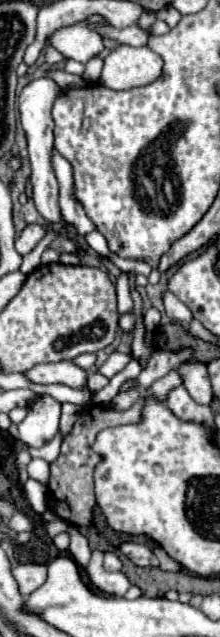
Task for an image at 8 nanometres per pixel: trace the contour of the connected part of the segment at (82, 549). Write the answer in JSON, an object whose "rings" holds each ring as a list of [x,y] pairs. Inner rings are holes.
{"rings":[[[70,526],[70,530],[68,530],[68,534],[70,534],[70,554],[72,554],[72,558],[76,560],[78,566],[86,568],[88,562],[90,562],[88,540],[86,540],[76,528],[72,528],[72,526]]]}

